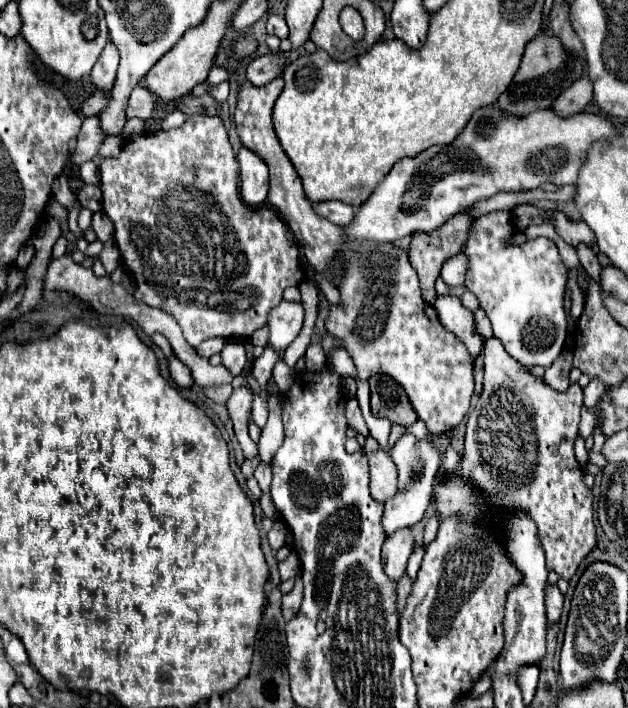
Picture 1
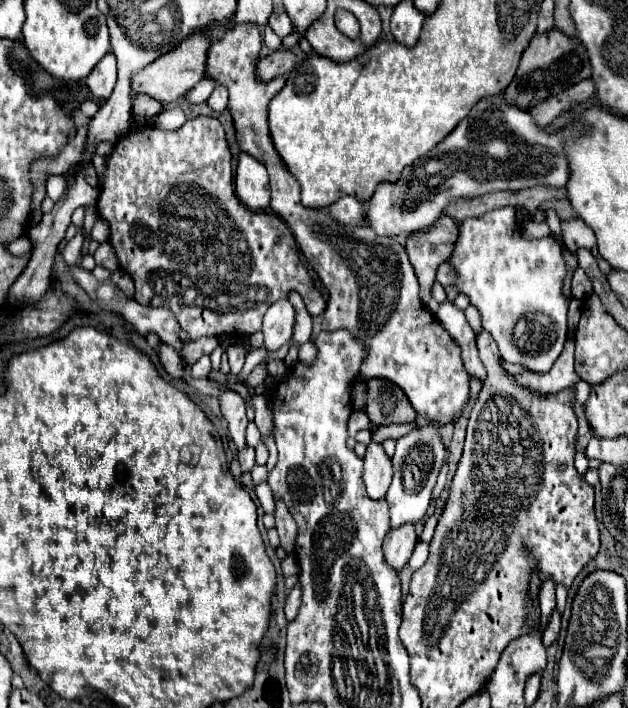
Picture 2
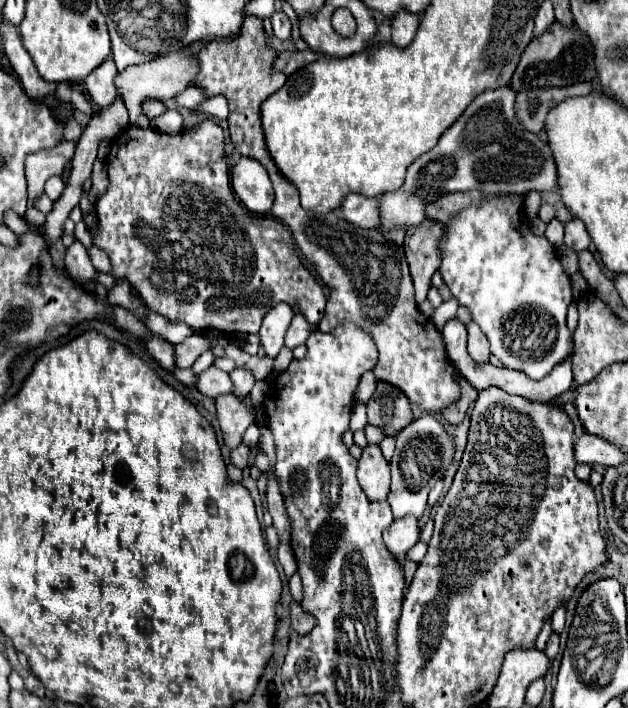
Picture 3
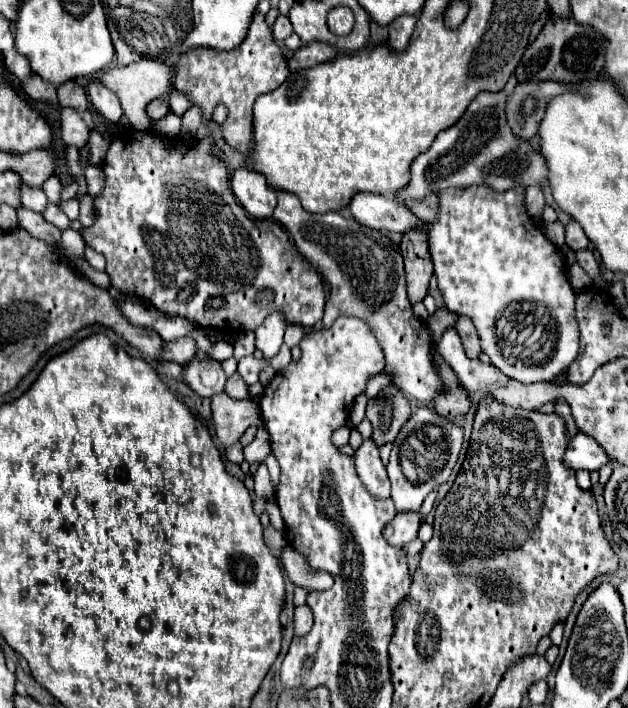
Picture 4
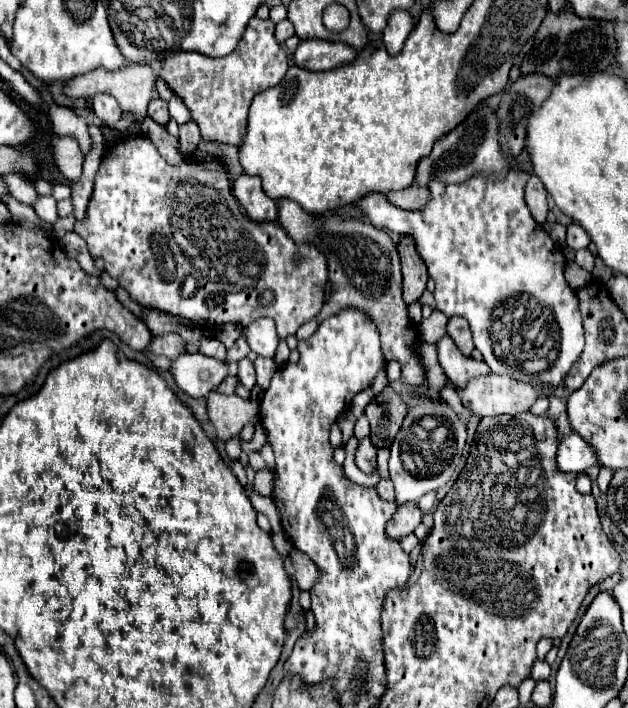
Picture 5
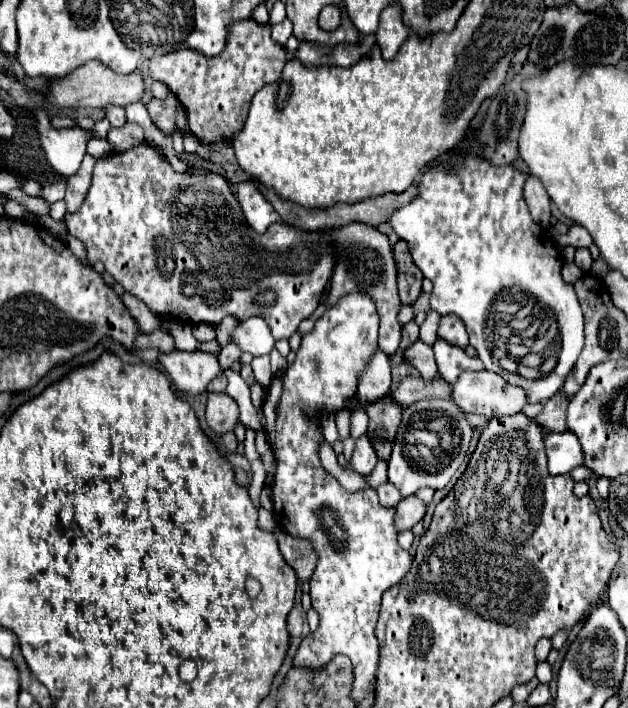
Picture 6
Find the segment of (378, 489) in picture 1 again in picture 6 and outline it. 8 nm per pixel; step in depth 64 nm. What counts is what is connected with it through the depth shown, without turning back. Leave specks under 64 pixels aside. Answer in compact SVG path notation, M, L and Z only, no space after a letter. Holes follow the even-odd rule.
M368 436L358 438L354 454L352 454L352 468L354 468L354 472L358 472L362 476L370 474L374 470L374 466L376 466L376 460L378 460L378 456L376 456ZM382 484L380 488L378 488L378 498L380 498L380 502L384 504L384 506L396 506L398 502L400 502L400 492L392 486L392 484Z

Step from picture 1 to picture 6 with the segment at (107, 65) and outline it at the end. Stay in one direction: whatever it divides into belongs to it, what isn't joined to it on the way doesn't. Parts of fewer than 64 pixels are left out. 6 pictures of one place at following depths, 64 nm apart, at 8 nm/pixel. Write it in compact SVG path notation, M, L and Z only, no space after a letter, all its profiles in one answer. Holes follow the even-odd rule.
M106 104L106 106L102 108L102 112L104 112L104 118L108 118L112 126L116 126L116 128L118 128L118 126L124 126L124 122L126 122L126 118L124 118L124 108L114 106L114 104Z

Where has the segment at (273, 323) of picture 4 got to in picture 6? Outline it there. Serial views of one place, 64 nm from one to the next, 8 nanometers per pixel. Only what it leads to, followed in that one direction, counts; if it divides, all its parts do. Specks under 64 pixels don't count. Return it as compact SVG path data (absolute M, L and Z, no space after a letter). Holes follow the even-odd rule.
M248 318L240 322L234 330L232 342L240 344L244 352L250 352L252 356L264 356L274 350L274 336L268 332L268 324L260 318Z

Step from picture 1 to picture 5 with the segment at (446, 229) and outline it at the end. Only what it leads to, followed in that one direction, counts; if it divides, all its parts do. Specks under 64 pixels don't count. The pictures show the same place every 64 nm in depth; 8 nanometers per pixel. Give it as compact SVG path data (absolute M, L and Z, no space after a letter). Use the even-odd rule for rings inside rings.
M402 236L398 244L398 254L402 260L402 276L404 276L404 302L416 302L426 290L428 270L420 254L416 252L416 242L410 236Z

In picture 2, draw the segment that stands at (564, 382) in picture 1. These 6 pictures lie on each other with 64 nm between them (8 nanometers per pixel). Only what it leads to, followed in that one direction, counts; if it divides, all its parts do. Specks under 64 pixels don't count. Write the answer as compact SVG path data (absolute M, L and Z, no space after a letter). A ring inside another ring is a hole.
M568 340L564 346L564 352L560 354L560 358L554 362L554 368L546 374L516 374L518 376L518 384L526 386L526 388L534 388L542 394L556 394L562 392L570 386L578 383L581 379L574 372L574 342Z

